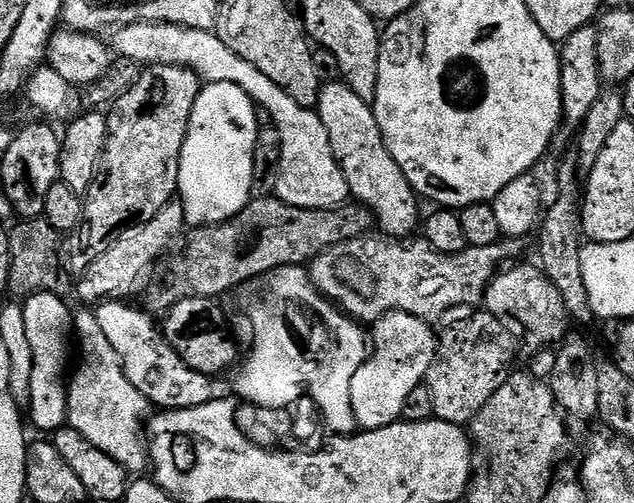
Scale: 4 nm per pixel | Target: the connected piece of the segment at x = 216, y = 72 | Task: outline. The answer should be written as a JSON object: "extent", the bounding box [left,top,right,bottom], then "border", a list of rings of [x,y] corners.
{"extent":[110,21,349,209],"border":[[[143,21],[137,25],[125,25],[117,28],[111,34],[110,45],[117,54],[125,61],[134,61],[141,66],[149,65],[181,65],[183,69],[192,69],[199,75],[201,82],[213,85],[214,83],[234,83],[246,91],[246,95],[252,100],[252,104],[265,109],[269,113],[271,128],[282,135],[282,168],[278,171],[278,187],[275,196],[280,200],[290,203],[294,207],[303,209],[336,209],[339,205],[345,204],[349,200],[348,184],[346,175],[342,175],[342,167],[330,147],[330,135],[326,135],[326,127],[322,123],[319,112],[316,109],[298,107],[278,83],[274,83],[258,67],[253,67],[251,63],[246,63],[242,55],[234,55],[226,43],[216,36],[215,32],[206,29],[187,29],[181,25],[167,25],[157,21]]]}

